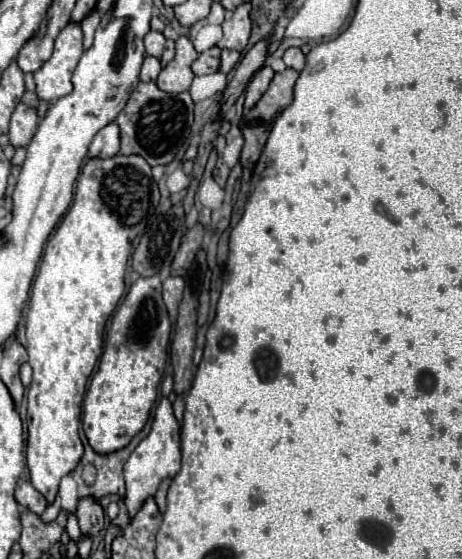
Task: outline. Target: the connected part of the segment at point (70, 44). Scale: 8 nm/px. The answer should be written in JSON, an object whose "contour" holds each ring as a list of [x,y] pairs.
{"contour":[[[69,22],[55,40],[53,56],[33,74],[37,84],[37,96],[47,102],[55,102],[71,92],[71,74],[83,54],[83,32],[77,22]]]}

